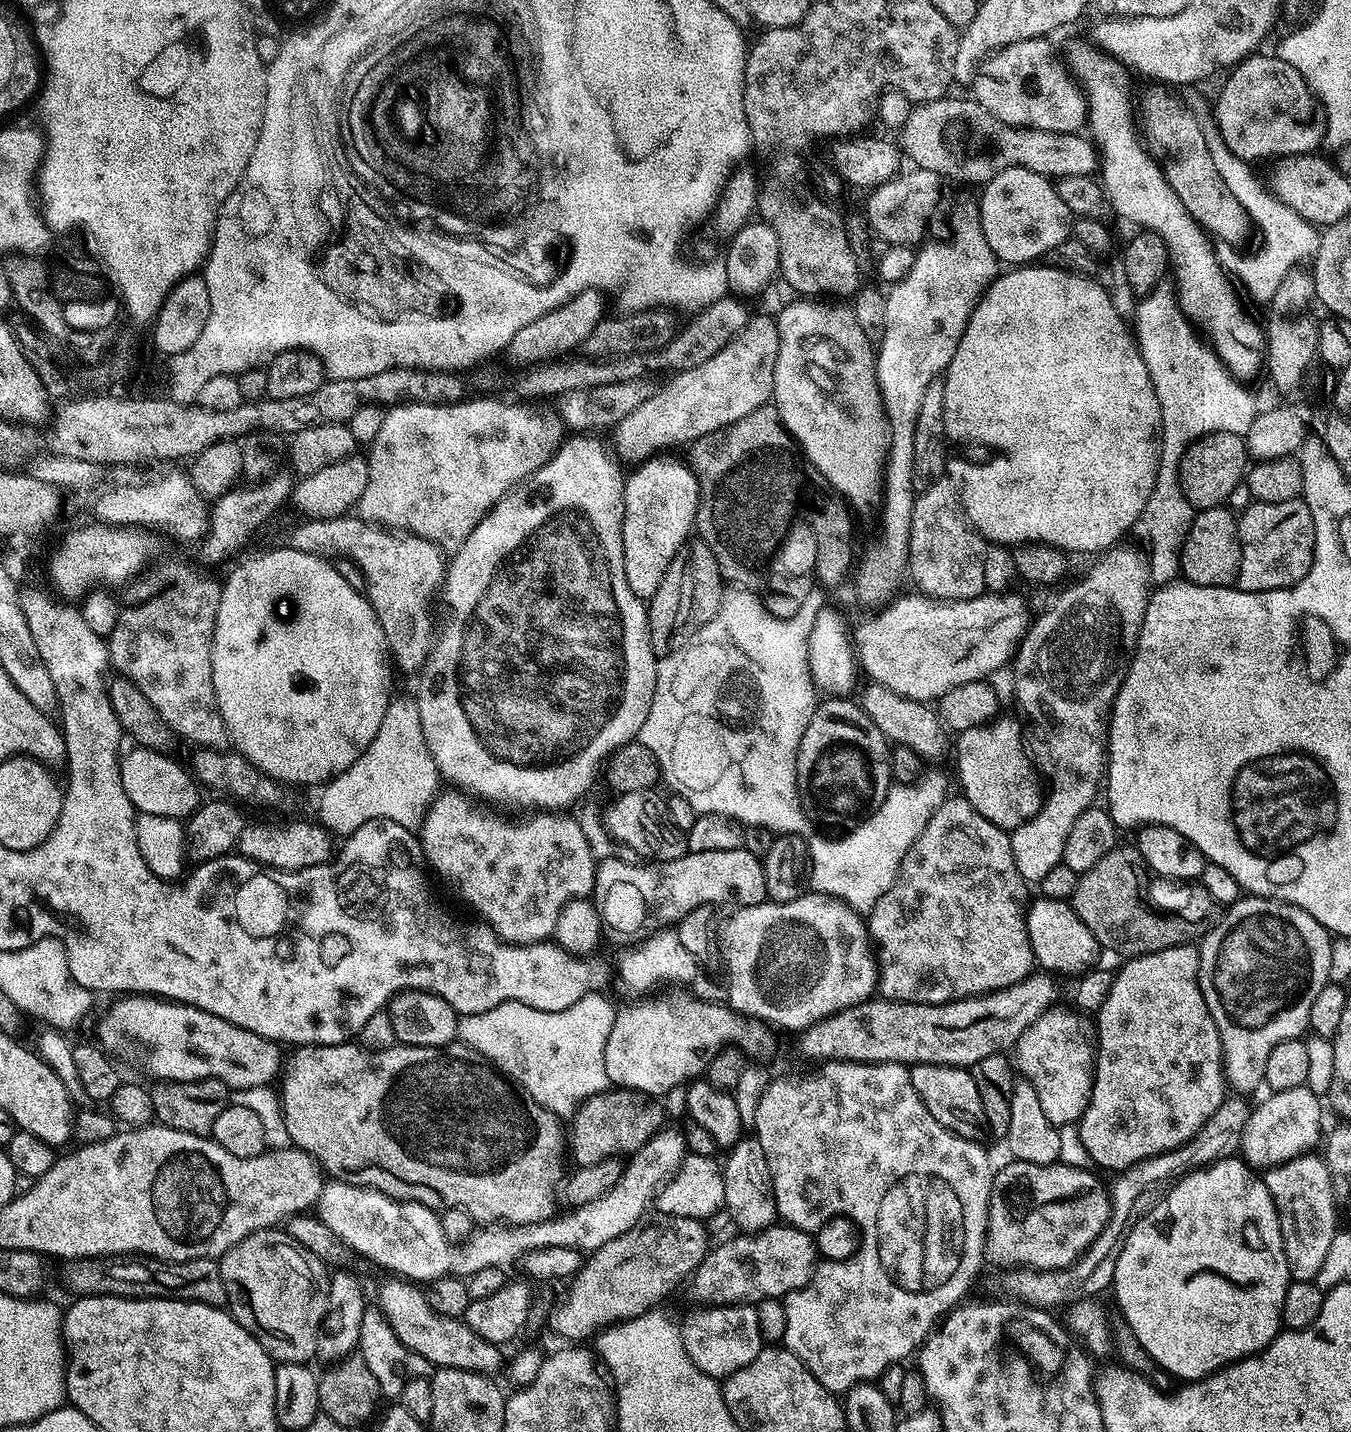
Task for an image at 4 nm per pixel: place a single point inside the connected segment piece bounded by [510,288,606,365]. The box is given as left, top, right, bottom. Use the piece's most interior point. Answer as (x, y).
(561, 331)

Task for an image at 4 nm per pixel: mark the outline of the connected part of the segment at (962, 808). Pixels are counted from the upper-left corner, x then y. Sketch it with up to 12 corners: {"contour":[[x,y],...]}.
{"contour":[[945,798],[867,913],[879,995],[1031,976],[1011,835]]}

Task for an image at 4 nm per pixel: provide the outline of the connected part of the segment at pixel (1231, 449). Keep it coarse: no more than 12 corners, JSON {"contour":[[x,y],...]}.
{"contour":[[1230,430],[1193,442],[1180,459],[1182,494],[1219,508],[1245,479],[1245,437]]}

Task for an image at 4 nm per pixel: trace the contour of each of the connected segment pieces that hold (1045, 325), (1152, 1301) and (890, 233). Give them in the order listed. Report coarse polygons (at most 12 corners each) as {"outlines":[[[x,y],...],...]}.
{"outlines":[[[997,275],[944,371],[993,544],[1103,554],[1162,410],[1099,279]],[[1243,1159],[1133,1226],[1111,1291],[1195,1382],[1282,1331],[1276,1207]],[[901,171],[867,193],[868,228],[889,245],[919,245],[942,178]]]}

